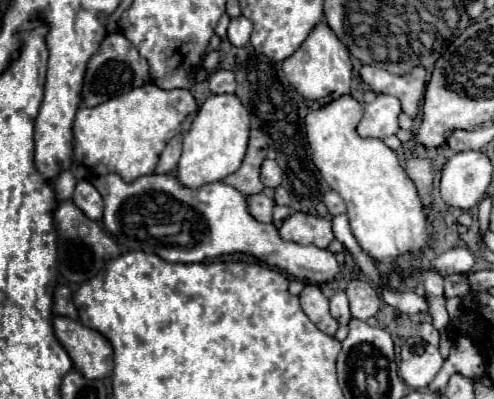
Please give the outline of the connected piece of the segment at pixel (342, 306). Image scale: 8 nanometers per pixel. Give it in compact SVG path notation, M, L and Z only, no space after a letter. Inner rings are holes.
M337 291L333 297L331 297L331 315L333 319L337 319L337 323L341 327L345 327L349 321L351 321L351 313L349 313L349 303L347 303L347 297L343 291Z

